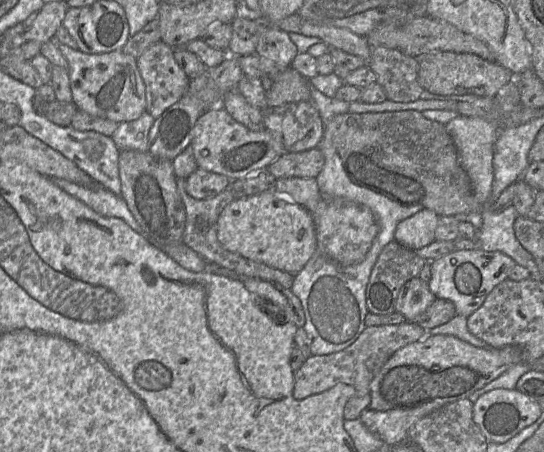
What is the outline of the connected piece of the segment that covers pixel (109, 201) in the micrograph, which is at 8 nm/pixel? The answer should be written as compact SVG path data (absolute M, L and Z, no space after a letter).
M52 179L59 188L82 201L96 213L105 217L122 219L135 232L143 235L140 225L135 220L121 195L115 195L102 186L96 188L86 188L64 179Z

